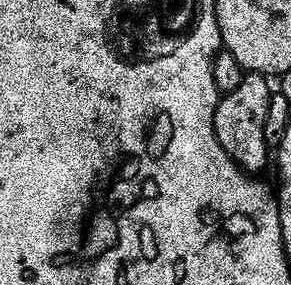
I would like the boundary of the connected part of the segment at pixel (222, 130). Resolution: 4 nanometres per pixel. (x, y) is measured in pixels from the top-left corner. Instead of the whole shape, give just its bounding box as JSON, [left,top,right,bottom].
[212,73,274,173]

